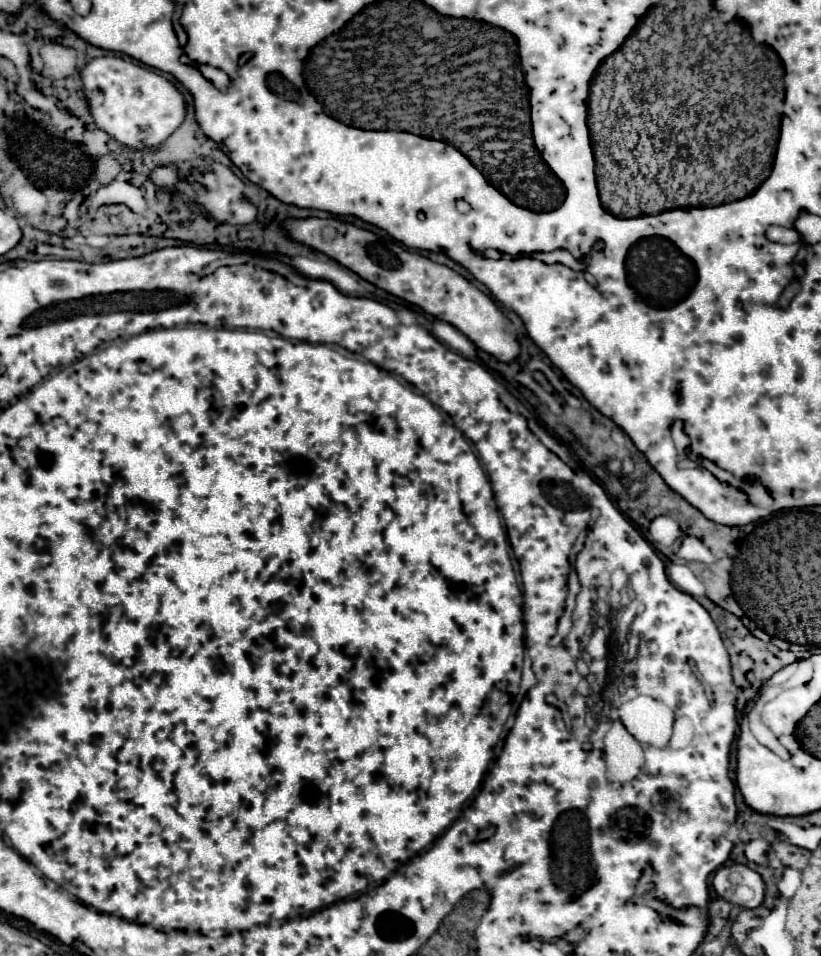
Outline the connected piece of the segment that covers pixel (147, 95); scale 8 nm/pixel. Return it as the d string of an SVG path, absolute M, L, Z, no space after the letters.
M103 56L91 60L79 76L97 128L113 136L121 146L135 150L159 146L185 118L185 98L181 92L167 78L137 62L119 56Z

